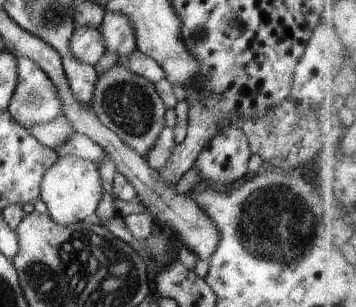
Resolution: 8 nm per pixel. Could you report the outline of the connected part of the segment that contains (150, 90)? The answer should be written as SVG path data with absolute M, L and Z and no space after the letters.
M115 65L98 75L90 107L99 120L130 146L137 154L146 158L149 149L154 147L165 124L165 111L168 109L157 91L155 84L145 77L135 74L128 66Z

